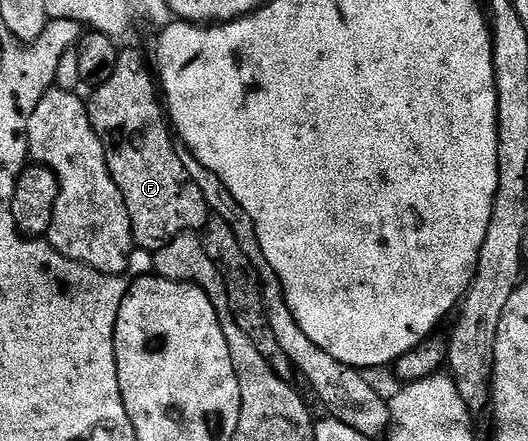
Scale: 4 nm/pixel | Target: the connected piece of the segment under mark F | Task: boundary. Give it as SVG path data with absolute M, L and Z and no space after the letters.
M124 48L118 58L118 66L114 70L114 78L110 78L110 82L105 84L95 85L92 97L87 97L86 103L88 106L88 117L90 122L94 126L94 130L98 134L98 138L104 143L104 153L106 154L106 162L108 163L108 169L110 174L114 178L114 182L118 186L118 190L122 194L122 198L126 202L126 210L128 211L128 217L130 218L130 226L132 227L132 239L137 249L145 248L148 254L155 254L158 250L162 250L171 242L174 238L183 236L185 234L196 234L203 229L204 225L208 223L210 219L210 209L206 198L202 194L202 190L198 190L198 186L190 178L190 174L186 170L184 165L184 156L181 153L176 153L177 141L174 139L173 129L170 127L170 120L166 115L165 105L162 103L161 93L158 91L158 80L154 75L153 65L139 52L136 48Z

